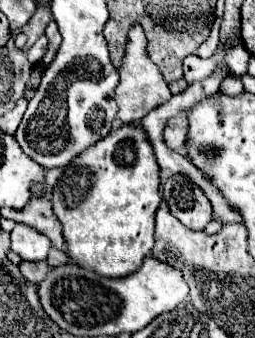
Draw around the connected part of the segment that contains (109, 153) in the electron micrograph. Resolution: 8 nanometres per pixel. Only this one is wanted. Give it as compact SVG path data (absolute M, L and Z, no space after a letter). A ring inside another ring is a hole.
M128 123L120 125L118 129L112 129L104 139L100 139L92 147L84 149L78 157L74 157L70 161L70 165L64 167L64 173L58 177L58 181L56 181L56 185L52 189L52 209L54 209L54 215L60 219L60 223L64 227L64 239L66 239L66 245L68 245L70 259L74 263L78 263L78 265L84 265L86 269L94 269L102 277L124 277L124 275L134 273L142 265L142 259L154 247L154 213L156 213L160 201L162 201L162 197L160 197L160 167L156 163L152 145L150 145L150 141L148 141L146 131L142 129L142 125L128 125Z

